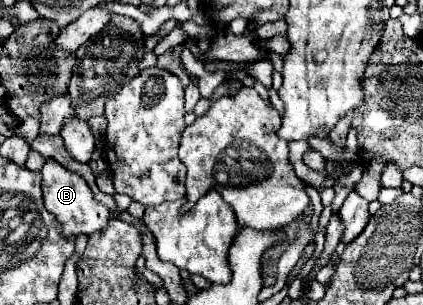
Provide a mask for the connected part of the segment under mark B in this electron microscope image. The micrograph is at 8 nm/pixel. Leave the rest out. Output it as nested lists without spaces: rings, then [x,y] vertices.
[[[47,160],[43,170],[41,170],[41,176],[43,176],[43,202],[45,202],[45,208],[63,226],[63,230],[61,230],[63,238],[77,238],[79,234],[91,236],[91,234],[101,232],[101,230],[107,228],[107,222],[111,220],[109,208],[95,200],[93,190],[87,186],[87,182],[79,174],[69,172],[61,164],[57,164],[55,160]]]

